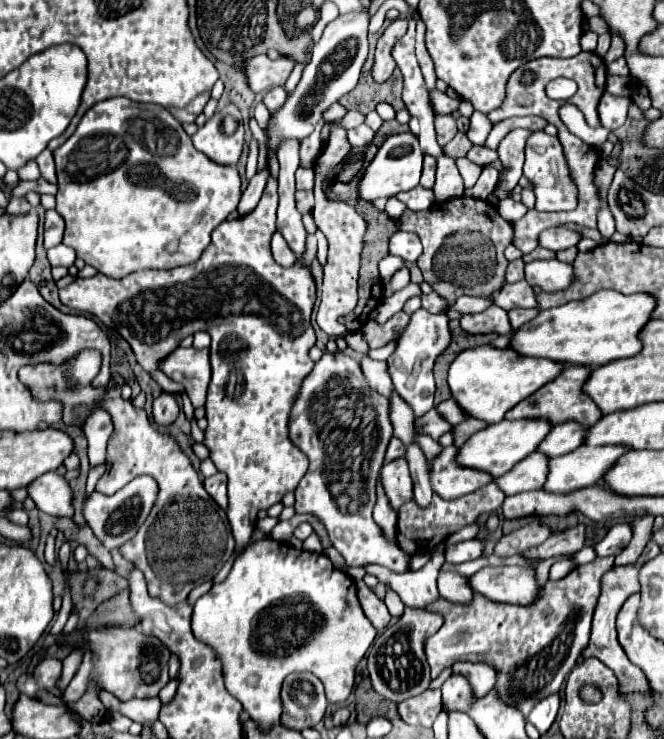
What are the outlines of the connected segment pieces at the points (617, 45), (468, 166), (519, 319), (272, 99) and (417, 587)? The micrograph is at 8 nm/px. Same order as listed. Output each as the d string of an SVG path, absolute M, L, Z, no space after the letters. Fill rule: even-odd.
M612 33L612 43L610 43L610 49L608 49L604 61L606 61L606 63L612 63L614 59L622 57L624 51L626 51L626 43L624 43L622 35L620 35L620 33Z
M468 157L456 159L456 165L458 165L458 171L460 171L462 179L464 179L464 189L472 187L472 185L478 181L478 177L480 177L482 167L478 167L476 163L472 163Z
M512 309L512 311L508 311L512 329L516 329L516 327L520 327L522 323L534 319L536 315L538 315L538 309Z
M274 87L270 89L266 95L264 95L264 105L270 109L270 111L276 111L280 107L280 103L284 103L286 99L286 91L282 87Z
M434 553L432 559L422 569L408 571L404 575L392 573L380 565L366 565L364 569L366 573L372 573L374 577L378 577L380 583L388 583L400 595L406 607L426 607L440 599L436 577L438 577L442 563L444 563L444 555Z

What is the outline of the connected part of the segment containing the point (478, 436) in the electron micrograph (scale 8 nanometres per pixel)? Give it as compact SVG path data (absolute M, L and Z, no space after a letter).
M502 419L500 423L492 423L480 431L476 431L456 453L456 463L460 467L468 469L478 469L478 471L488 471L492 477L504 475L504 471L510 471L512 465L516 465L520 459L530 455L536 445L544 439L544 435L552 427L544 421L536 419L522 419L522 421L508 421Z

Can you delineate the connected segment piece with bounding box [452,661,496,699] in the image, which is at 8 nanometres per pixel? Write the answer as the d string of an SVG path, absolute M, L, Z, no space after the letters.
M458 661L452 665L452 675L462 675L468 679L472 693L476 699L484 697L488 691L492 691L494 687L494 679L496 673L492 671L492 667L488 667L486 663L468 663L468 661Z

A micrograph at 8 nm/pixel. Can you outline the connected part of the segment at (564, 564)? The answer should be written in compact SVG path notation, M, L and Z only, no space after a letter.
M558 559L552 567L550 567L550 579L562 579L564 575L568 575L568 571L572 571L574 561L570 559Z

